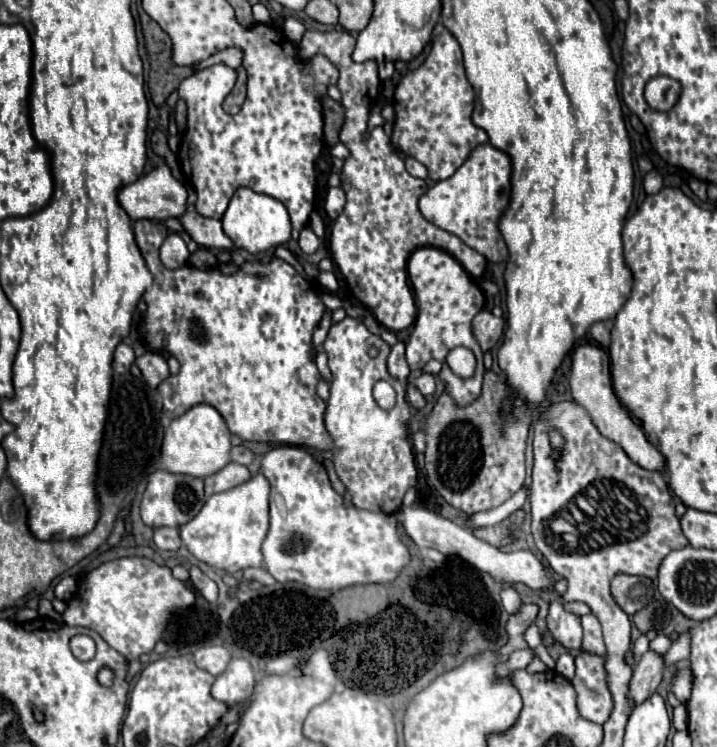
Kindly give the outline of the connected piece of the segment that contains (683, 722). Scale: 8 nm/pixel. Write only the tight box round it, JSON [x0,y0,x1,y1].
[672,704,688,731]

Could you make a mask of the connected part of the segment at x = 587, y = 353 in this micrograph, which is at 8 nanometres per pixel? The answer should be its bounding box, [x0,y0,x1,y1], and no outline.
[569,344,665,470]

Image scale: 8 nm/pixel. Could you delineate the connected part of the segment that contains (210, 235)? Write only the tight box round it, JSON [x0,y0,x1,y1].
[179,190,233,250]

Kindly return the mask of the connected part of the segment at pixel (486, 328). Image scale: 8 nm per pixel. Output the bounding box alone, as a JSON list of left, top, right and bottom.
[473,310,505,352]

